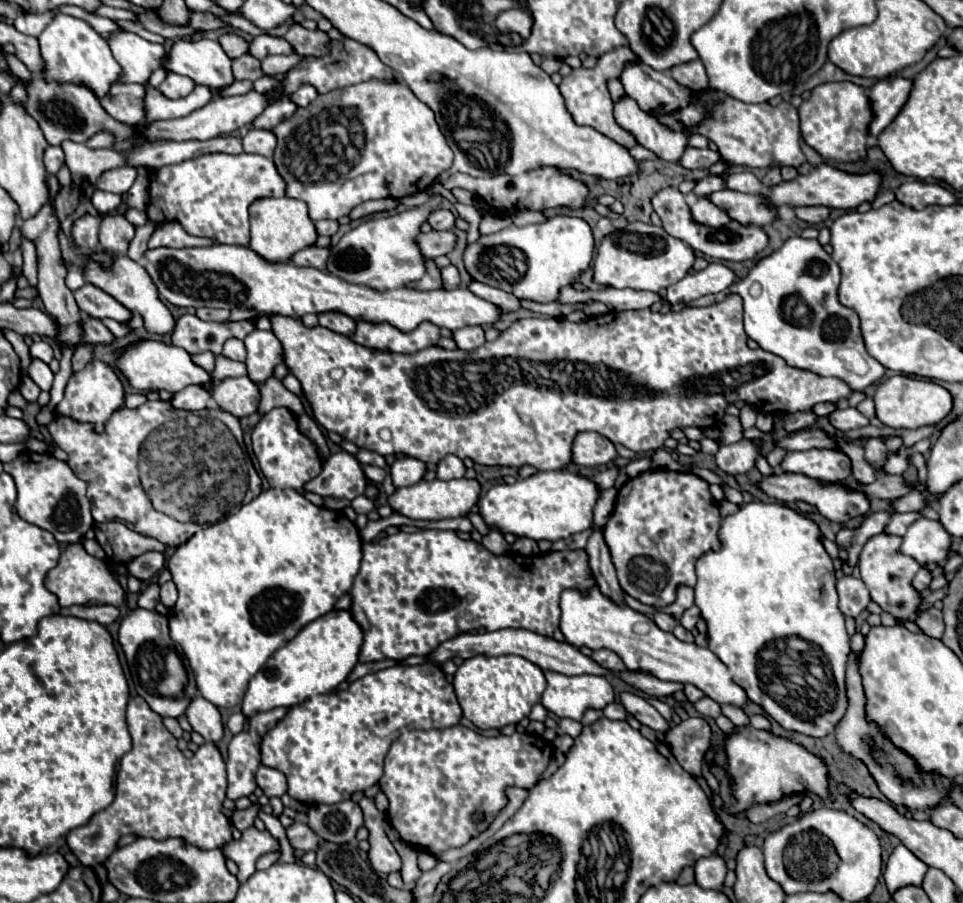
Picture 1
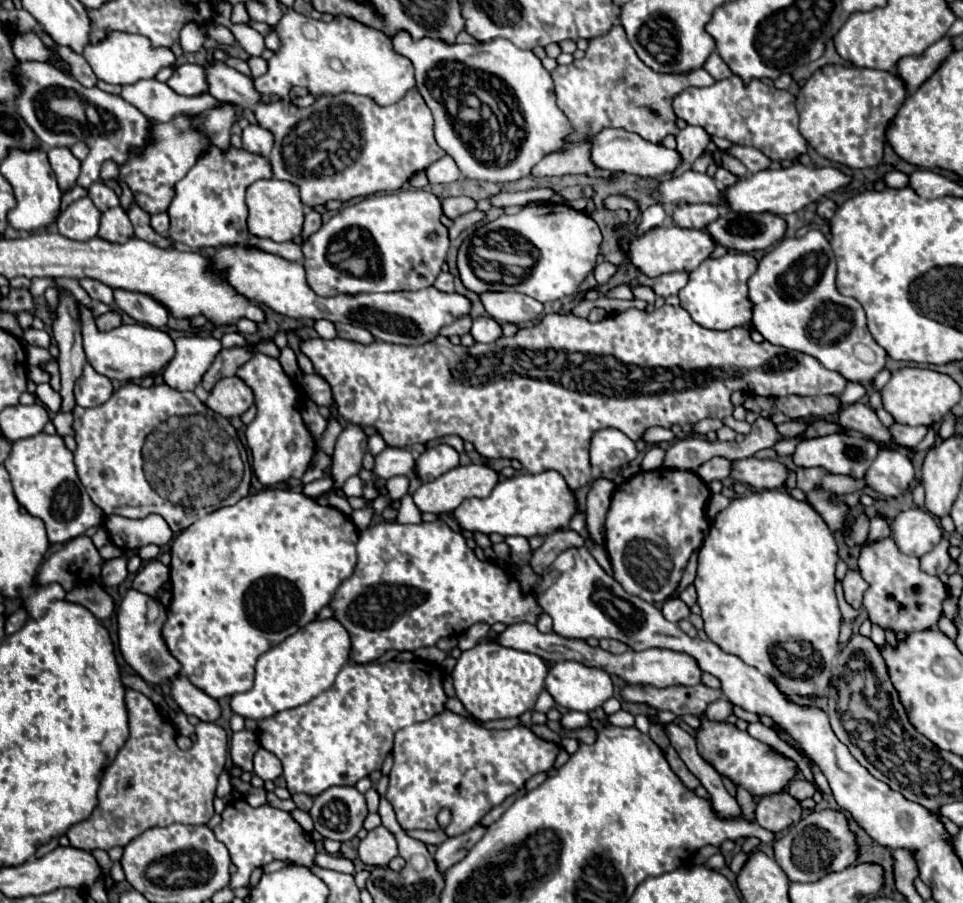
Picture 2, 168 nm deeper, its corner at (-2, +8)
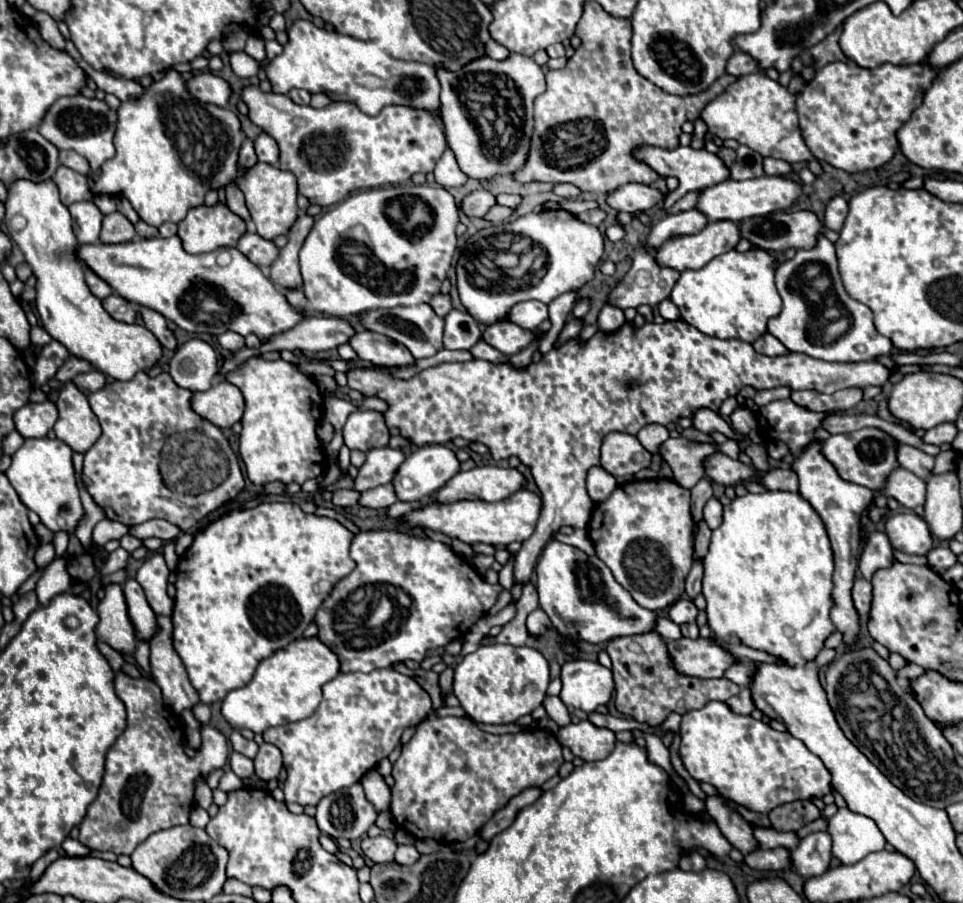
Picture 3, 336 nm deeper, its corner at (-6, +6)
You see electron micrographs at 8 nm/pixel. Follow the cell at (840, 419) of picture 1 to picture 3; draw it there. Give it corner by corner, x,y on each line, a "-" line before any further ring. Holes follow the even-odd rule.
897,442
897,460
903,468
911,470
913,474
917,474
919,478
927,478
933,470
933,464
935,464
935,458
925,454
923,450
917,450
913,446
907,446
907,444
901,444

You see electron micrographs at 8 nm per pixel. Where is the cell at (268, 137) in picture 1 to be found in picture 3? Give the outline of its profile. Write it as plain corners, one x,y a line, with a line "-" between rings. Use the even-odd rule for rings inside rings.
261,132
257,138
255,138
255,154
259,158
259,162
267,162
271,166
279,166
279,148
277,148
277,142

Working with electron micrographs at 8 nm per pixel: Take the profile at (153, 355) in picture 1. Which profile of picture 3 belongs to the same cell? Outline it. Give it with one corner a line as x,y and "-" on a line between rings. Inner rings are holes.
19,178
7,186
5,206
5,226
9,236
15,240
25,256
25,262
37,276
35,308
43,328
51,334
51,338
61,342
71,356
87,360
95,370
111,376
113,380
129,380
133,374
137,374
137,370
153,368
163,356
163,348
155,334
143,324
125,324
113,320
103,310
101,300
95,298
87,288
83,268
73,256
77,238
71,228
71,214
59,200
57,184
53,180
31,182
-
15,216
25,220
21,228
13,226

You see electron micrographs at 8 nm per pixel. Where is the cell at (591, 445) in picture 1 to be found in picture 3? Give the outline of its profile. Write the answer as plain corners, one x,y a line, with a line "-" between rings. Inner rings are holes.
613,432
603,438
601,444
601,466
617,476
631,476
651,462
651,454
639,444
639,440
631,434

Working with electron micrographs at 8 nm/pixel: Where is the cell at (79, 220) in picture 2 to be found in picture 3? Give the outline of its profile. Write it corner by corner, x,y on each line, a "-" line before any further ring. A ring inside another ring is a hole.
93,200
89,202
75,202
69,206
71,218
73,218
73,232
77,236
79,244
93,244
99,240
101,232
101,220
103,214
95,206

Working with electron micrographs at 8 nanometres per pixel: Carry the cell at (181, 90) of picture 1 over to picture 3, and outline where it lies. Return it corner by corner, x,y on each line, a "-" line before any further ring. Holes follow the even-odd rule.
197,72
185,82
185,86
189,94
193,94
193,98
199,102
209,102
215,106
227,106
231,96
229,84
213,72

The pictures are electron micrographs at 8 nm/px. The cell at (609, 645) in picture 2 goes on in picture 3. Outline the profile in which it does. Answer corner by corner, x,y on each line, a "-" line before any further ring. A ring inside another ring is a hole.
649,632
641,636
627,636
615,638
607,644
607,654
613,662
613,680
615,680
615,706
621,714
631,716
639,722
649,722
653,726
661,724
669,712
687,714
689,710
699,710
707,702
719,700
725,702
727,698
735,696
741,688
725,678
717,680
699,680
679,676
669,666
669,654
665,642
659,634

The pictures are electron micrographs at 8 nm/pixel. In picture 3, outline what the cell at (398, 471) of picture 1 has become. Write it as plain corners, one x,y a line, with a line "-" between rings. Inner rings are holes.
389,446
369,450
365,464
359,468
355,490
365,492
369,488
391,482
393,474
397,474
397,466
401,466
403,460
405,460
405,454

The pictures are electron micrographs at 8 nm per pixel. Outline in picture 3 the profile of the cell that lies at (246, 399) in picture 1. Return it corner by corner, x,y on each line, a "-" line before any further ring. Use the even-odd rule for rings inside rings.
219,382
205,392
195,392
191,398
193,410
219,428
229,428
241,420
245,398
231,382

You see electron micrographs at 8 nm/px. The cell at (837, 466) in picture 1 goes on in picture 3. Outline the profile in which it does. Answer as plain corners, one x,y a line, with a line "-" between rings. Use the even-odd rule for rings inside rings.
861,428
851,434
829,436
821,442
821,454
835,466
839,476
847,482
861,484
871,490
881,490
885,476
897,468
895,458
895,440
879,428

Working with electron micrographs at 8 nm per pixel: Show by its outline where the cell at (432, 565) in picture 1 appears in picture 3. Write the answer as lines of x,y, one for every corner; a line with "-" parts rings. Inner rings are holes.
401,530
357,534
351,558
357,562
355,570
337,582
315,616
319,638
339,656
341,672
373,672
395,662
421,662
427,652
465,636
503,592
501,584
485,582
451,546
-
389,604
391,612
385,612

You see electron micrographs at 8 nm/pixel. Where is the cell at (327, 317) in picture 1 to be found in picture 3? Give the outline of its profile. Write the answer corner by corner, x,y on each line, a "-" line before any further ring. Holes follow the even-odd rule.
359,330
357,334
353,334
353,338
349,338
349,344
357,352
357,358
373,364
397,368
397,366
409,366
415,362
415,358
409,354
405,346
369,330

